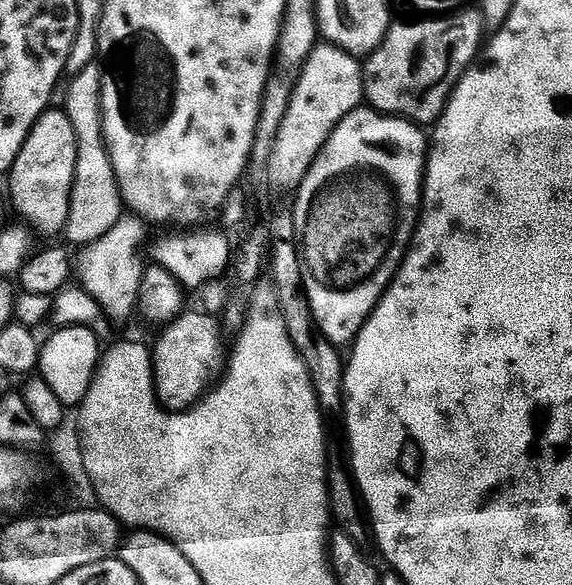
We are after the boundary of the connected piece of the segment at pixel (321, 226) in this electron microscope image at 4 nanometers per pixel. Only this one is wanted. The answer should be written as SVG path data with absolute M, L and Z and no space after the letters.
M360 107L354 109L329 135L325 147L317 155L317 159L309 167L309 171L303 176L302 183L297 188L299 198L293 201L295 212L295 245L298 249L300 261L300 273L303 276L302 291L307 297L307 303L311 308L311 318L314 321L314 328L332 346L344 347L350 346L358 337L363 325L371 318L371 312L379 305L385 290L391 285L395 278L395 272L407 255L411 239L415 235L415 227L419 224L419 214L423 204L423 179L427 167L427 155L429 152L429 137L420 126L413 121L405 121L402 117L388 117L385 113L378 113L377 110L370 107Z

